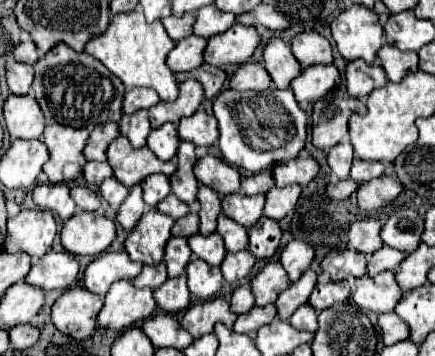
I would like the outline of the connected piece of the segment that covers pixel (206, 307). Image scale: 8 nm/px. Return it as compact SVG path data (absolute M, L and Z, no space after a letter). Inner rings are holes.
M211 298L205 302L197 302L195 306L191 306L183 320L181 326L193 336L193 338L201 338L203 334L211 334L213 326L217 322L223 322L227 328L233 328L237 320L237 314L231 312L229 302L223 298Z

